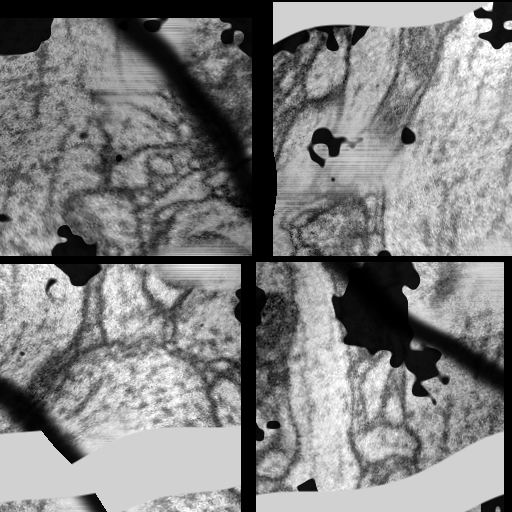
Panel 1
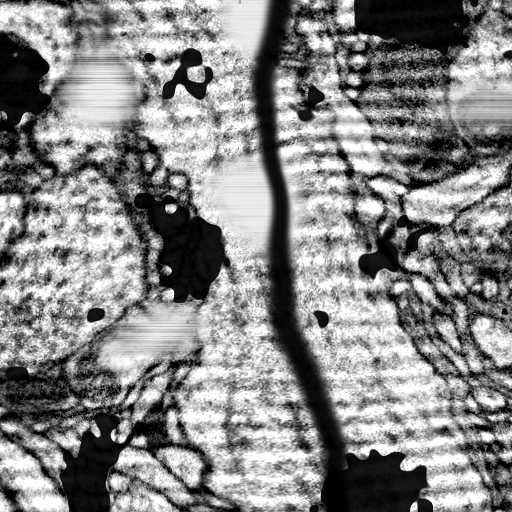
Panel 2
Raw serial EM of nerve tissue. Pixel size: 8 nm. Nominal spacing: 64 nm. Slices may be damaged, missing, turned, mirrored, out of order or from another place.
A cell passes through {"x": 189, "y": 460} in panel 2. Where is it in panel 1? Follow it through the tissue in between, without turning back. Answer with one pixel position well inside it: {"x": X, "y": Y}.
{"x": 162, "y": 166}

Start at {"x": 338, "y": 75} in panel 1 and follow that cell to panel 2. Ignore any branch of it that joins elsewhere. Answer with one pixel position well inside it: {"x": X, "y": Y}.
{"x": 500, "y": 346}

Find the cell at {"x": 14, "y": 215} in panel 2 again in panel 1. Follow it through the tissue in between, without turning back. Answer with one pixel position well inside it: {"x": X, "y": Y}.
{"x": 228, "y": 396}

